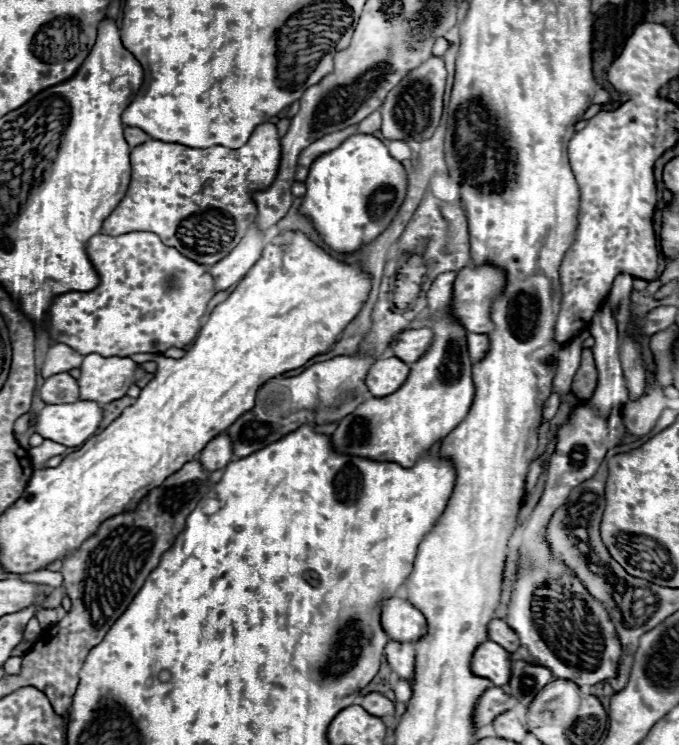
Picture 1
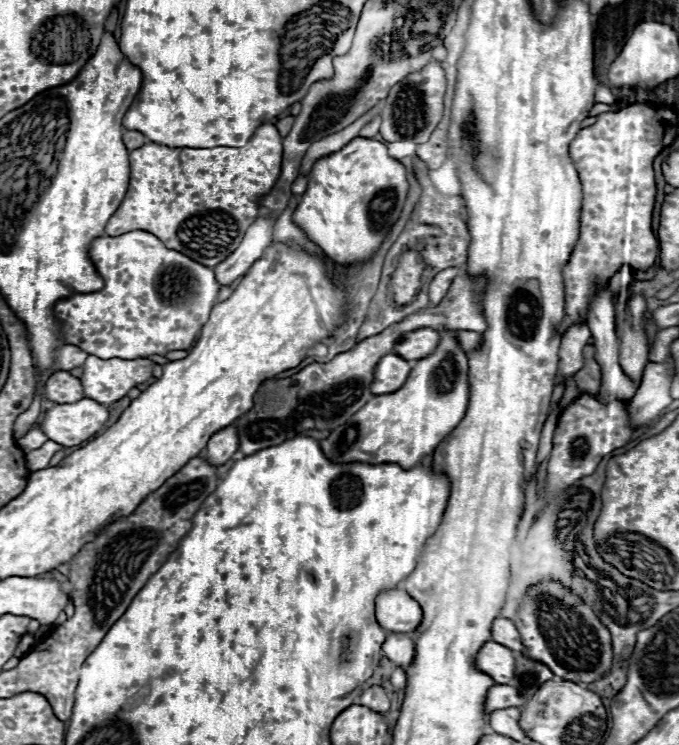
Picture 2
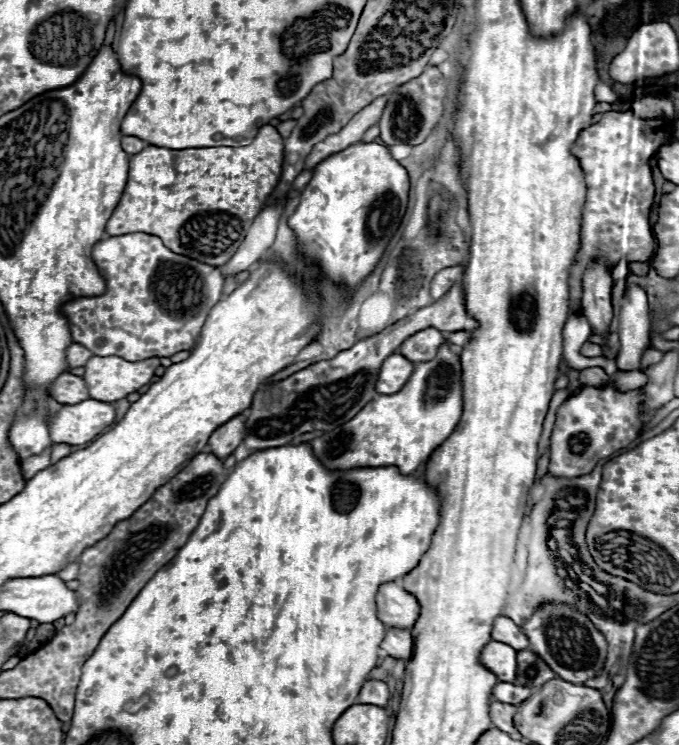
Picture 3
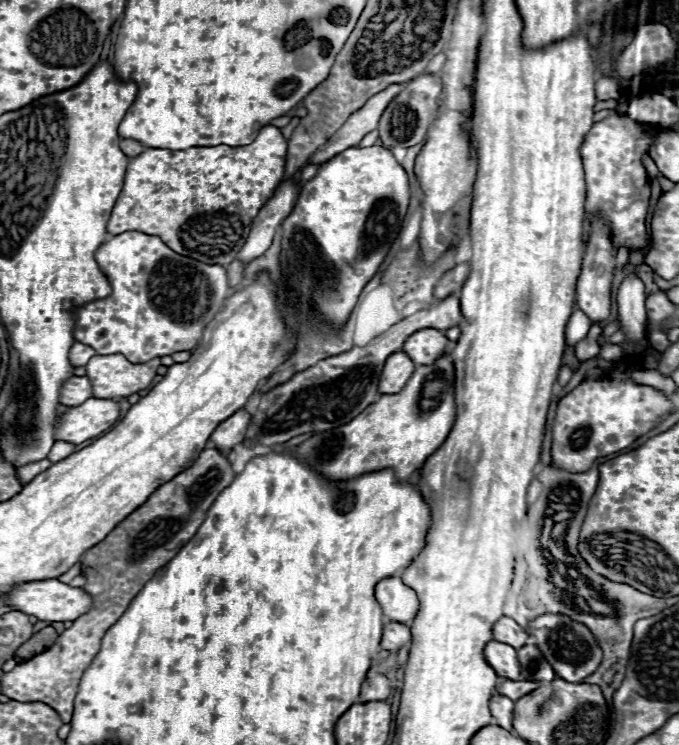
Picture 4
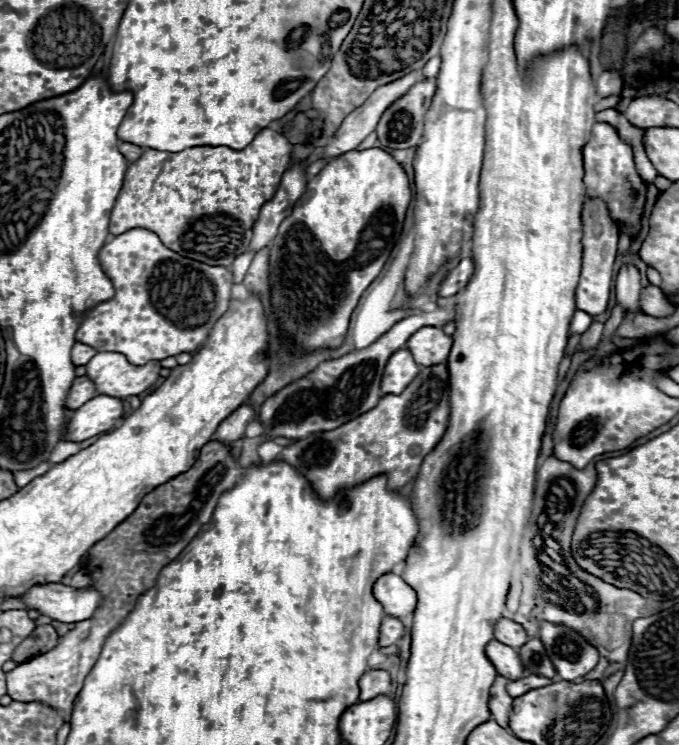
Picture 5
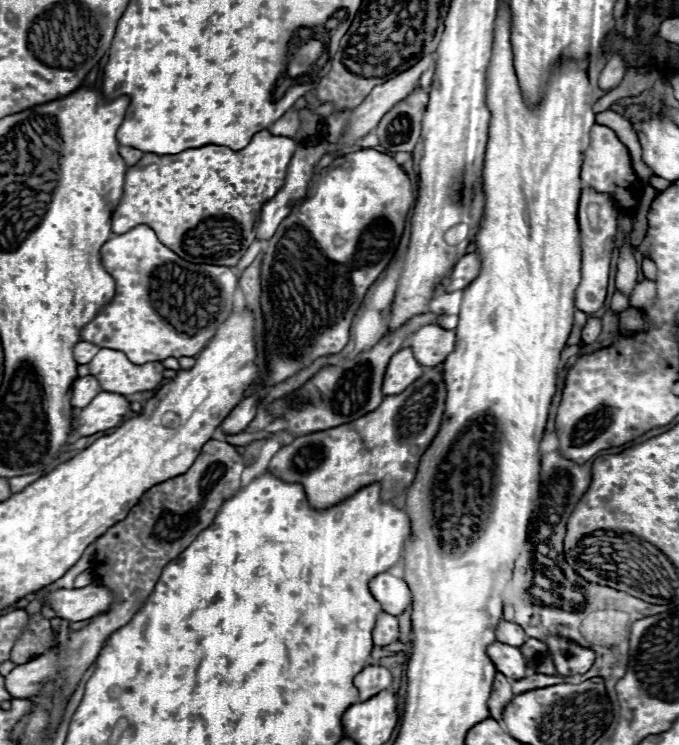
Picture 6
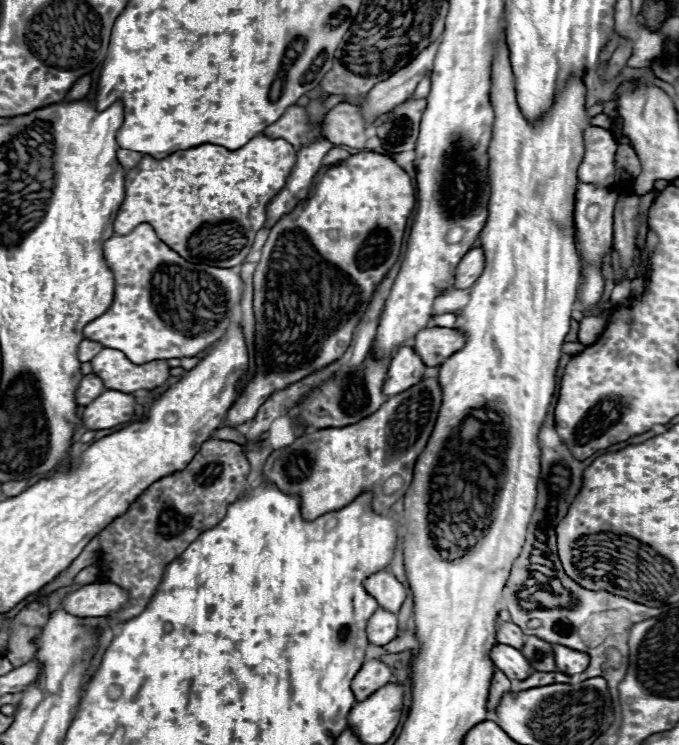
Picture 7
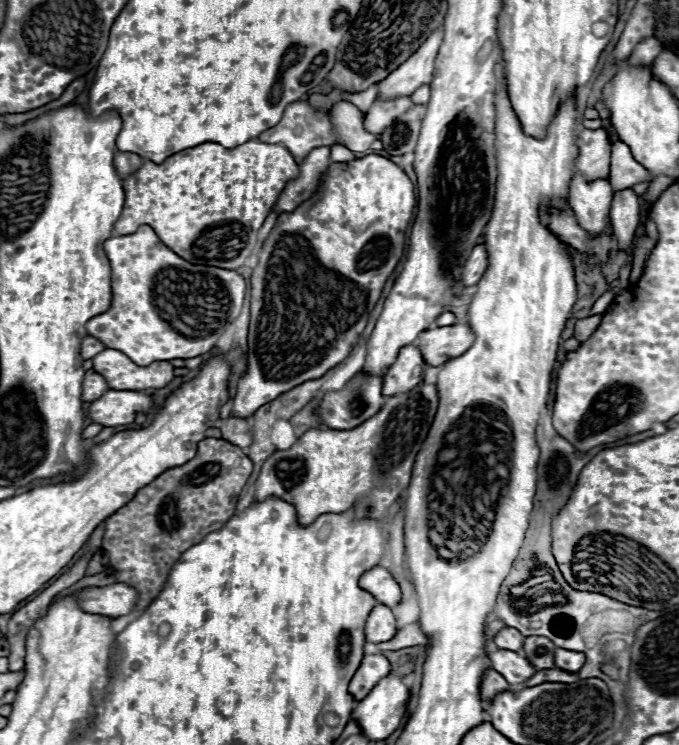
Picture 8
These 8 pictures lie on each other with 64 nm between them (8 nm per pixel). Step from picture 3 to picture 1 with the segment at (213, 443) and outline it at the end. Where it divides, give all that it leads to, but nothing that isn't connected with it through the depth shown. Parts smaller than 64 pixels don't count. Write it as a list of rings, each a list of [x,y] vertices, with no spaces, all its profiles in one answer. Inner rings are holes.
[[[220,434],[212,438],[206,448],[200,452],[200,464],[206,472],[214,472],[224,468],[232,460],[232,438],[228,434]]]

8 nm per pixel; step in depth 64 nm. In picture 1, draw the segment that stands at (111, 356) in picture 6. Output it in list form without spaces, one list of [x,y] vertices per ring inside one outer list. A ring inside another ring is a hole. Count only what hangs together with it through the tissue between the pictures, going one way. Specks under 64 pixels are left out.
[[[98,354],[84,356],[80,372],[80,398],[98,404],[120,400],[128,388],[146,374],[146,370],[130,358],[102,358]]]

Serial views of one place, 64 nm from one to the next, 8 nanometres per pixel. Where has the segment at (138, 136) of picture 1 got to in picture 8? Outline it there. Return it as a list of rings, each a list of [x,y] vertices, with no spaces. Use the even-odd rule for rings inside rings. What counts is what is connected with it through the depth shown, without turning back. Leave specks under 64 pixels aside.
[[[116,152],[114,154],[114,168],[120,178],[126,178],[134,170],[138,170],[142,166],[142,162],[144,160],[138,154],[130,154],[130,152]]]

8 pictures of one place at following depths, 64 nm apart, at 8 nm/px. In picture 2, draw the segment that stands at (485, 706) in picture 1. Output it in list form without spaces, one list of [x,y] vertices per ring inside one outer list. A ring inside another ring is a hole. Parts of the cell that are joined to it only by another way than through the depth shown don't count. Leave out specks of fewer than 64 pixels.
[[[494,684],[486,696],[486,714],[490,714],[492,710],[498,710],[498,708],[510,708],[510,706],[518,708],[518,706],[524,706],[524,702],[526,702],[524,694],[520,694],[512,686]]]

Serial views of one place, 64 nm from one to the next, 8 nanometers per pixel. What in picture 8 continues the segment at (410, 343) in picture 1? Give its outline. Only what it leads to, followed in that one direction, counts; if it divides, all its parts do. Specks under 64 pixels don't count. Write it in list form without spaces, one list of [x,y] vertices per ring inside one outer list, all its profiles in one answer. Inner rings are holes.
[[[454,324],[422,332],[414,342],[430,366],[442,366],[450,358],[462,356],[474,344],[474,332],[468,324]]]

